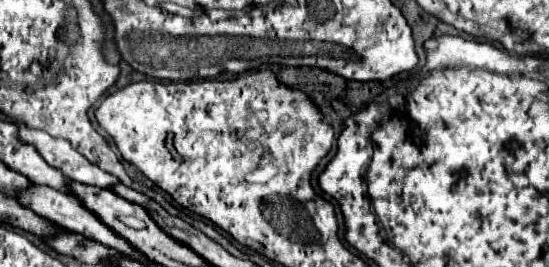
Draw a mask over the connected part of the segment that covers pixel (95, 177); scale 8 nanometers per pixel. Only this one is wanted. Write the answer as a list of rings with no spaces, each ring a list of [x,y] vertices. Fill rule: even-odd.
[[[20,125],[20,137],[22,137],[22,141],[30,141],[30,145],[34,145],[38,149],[38,153],[42,153],[42,157],[48,165],[54,165],[56,169],[66,173],[66,177],[70,177],[72,181],[78,181],[84,185],[94,185],[100,189],[114,189],[120,183],[118,177],[114,177],[114,175],[102,171],[100,167],[96,167],[94,163],[90,163],[66,139],[50,137],[50,135],[46,135],[46,131],[24,129],[24,125]]]

